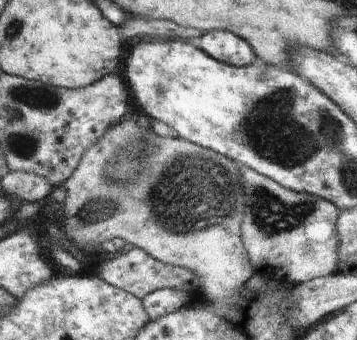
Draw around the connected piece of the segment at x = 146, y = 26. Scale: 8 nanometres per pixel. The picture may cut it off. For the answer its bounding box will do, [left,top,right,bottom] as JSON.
[122,18,200,40]

